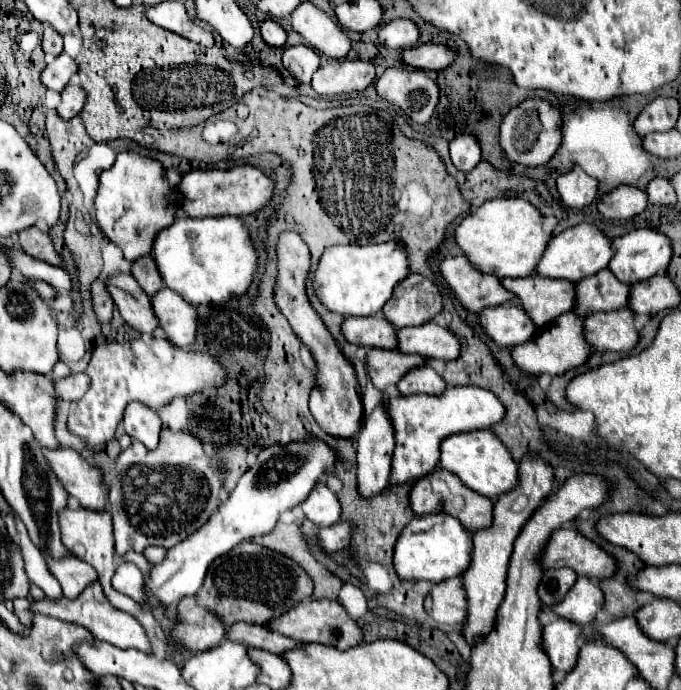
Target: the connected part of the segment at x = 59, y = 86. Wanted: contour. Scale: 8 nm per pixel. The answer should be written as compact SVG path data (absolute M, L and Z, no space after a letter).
M60 54L58 58L54 58L42 72L40 80L48 90L54 92L62 92L66 88L66 84L72 80L72 76L76 74L76 60L70 58L68 54Z

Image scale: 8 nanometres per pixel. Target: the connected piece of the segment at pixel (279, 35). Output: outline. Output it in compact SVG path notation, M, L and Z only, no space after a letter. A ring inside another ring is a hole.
M264 20L260 24L260 34L262 34L262 40L272 48L282 48L286 42L286 32L274 20Z

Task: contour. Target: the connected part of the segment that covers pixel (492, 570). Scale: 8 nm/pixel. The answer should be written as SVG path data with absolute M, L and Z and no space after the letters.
M524 456L520 462L520 484L512 488L510 492L502 494L498 502L494 504L494 520L488 528L472 534L472 558L470 566L462 574L462 588L466 592L466 604L468 604L468 616L462 628L462 636L466 638L468 646L474 646L480 638L484 638L494 628L496 610L504 598L506 590L506 570L512 556L514 540L518 538L522 526L530 520L530 516L542 506L542 502L552 494L554 490L554 474L552 468L542 462L540 458Z

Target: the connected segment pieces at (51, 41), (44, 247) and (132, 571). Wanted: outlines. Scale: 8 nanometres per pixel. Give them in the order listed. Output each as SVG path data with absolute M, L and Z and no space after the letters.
M44 28L44 34L42 34L42 42L40 42L44 54L52 54L52 56L58 56L62 52L62 36L54 30L54 28Z
M26 228L24 232L18 234L18 242L22 246L22 250L34 258L40 258L48 264L58 266L60 264L60 256L56 254L52 240L46 232L38 230L38 228Z
M126 562L118 566L116 576L112 578L112 588L134 598L136 602L140 602L140 584L144 584L142 572L134 564L126 564Z

